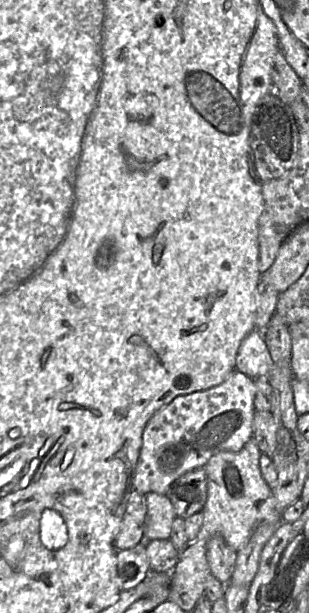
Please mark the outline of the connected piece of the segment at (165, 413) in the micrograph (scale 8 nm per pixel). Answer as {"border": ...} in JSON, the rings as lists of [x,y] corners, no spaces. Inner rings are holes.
{"border":[[[235,369],[221,384],[177,396],[160,408],[143,430],[139,459],[132,477],[133,489],[145,495],[150,492],[166,495],[176,479],[189,471],[204,467],[215,454],[223,451],[240,451],[253,436],[255,392],[253,380]]]}

